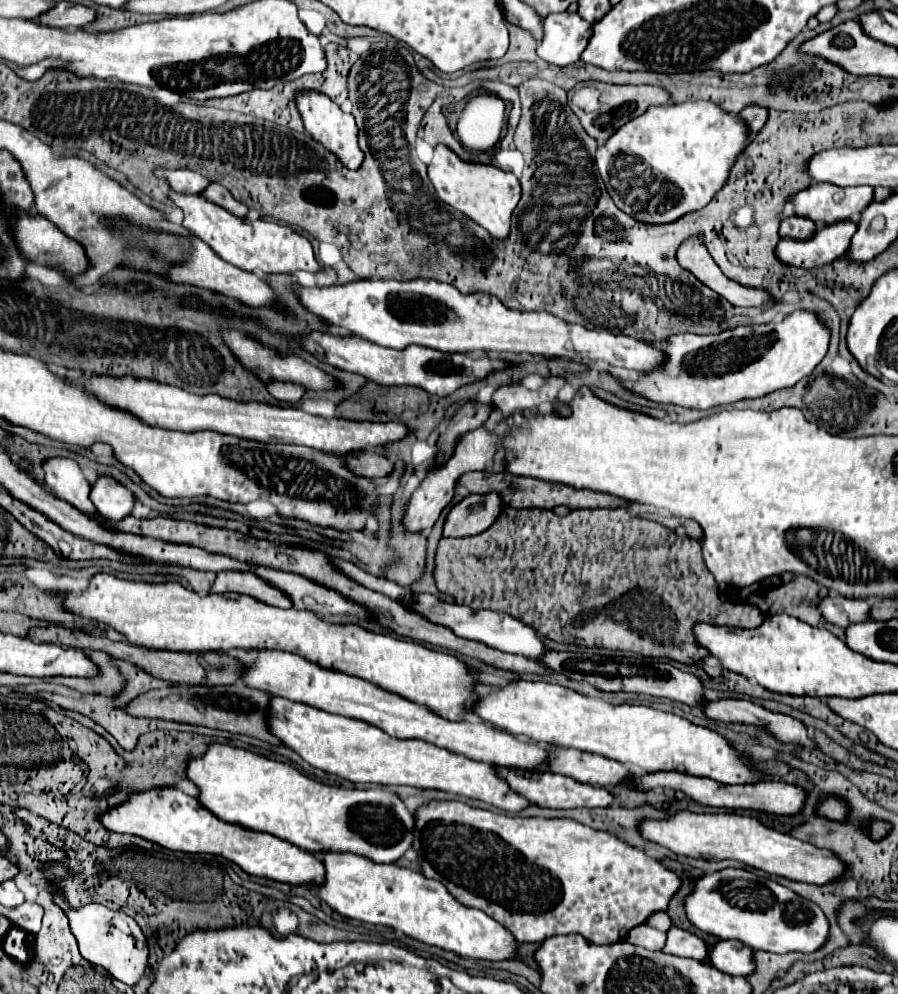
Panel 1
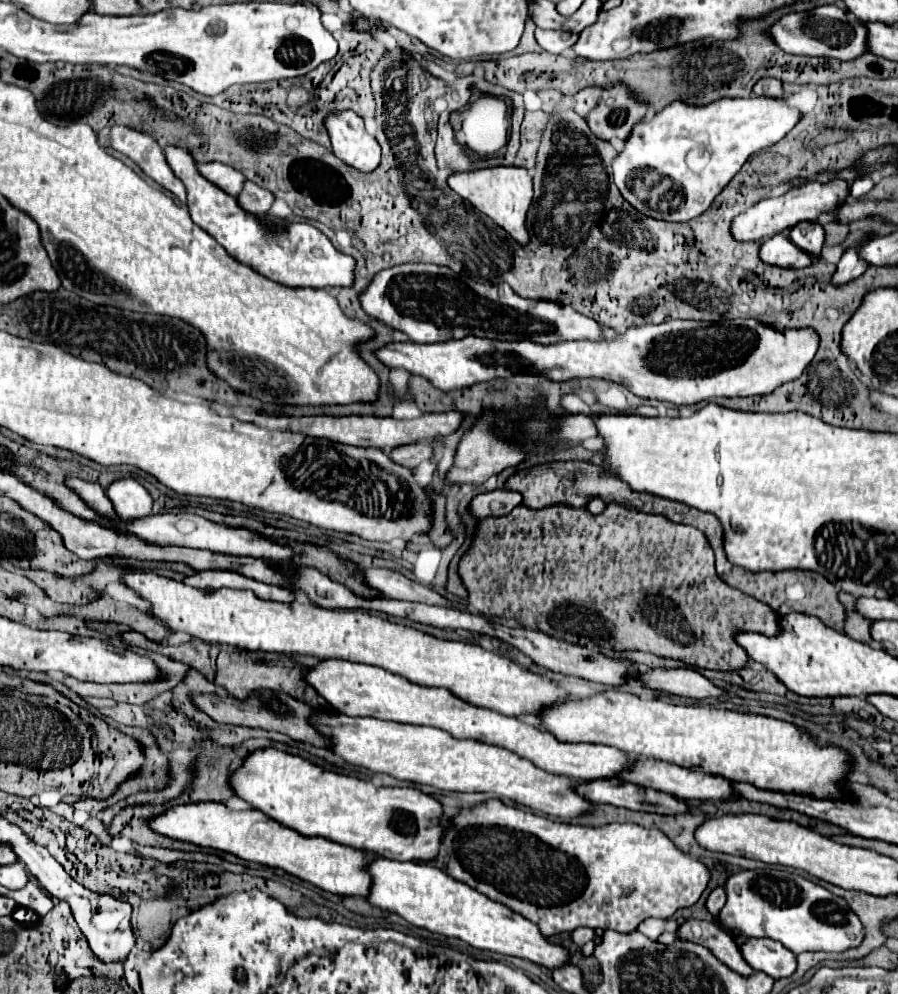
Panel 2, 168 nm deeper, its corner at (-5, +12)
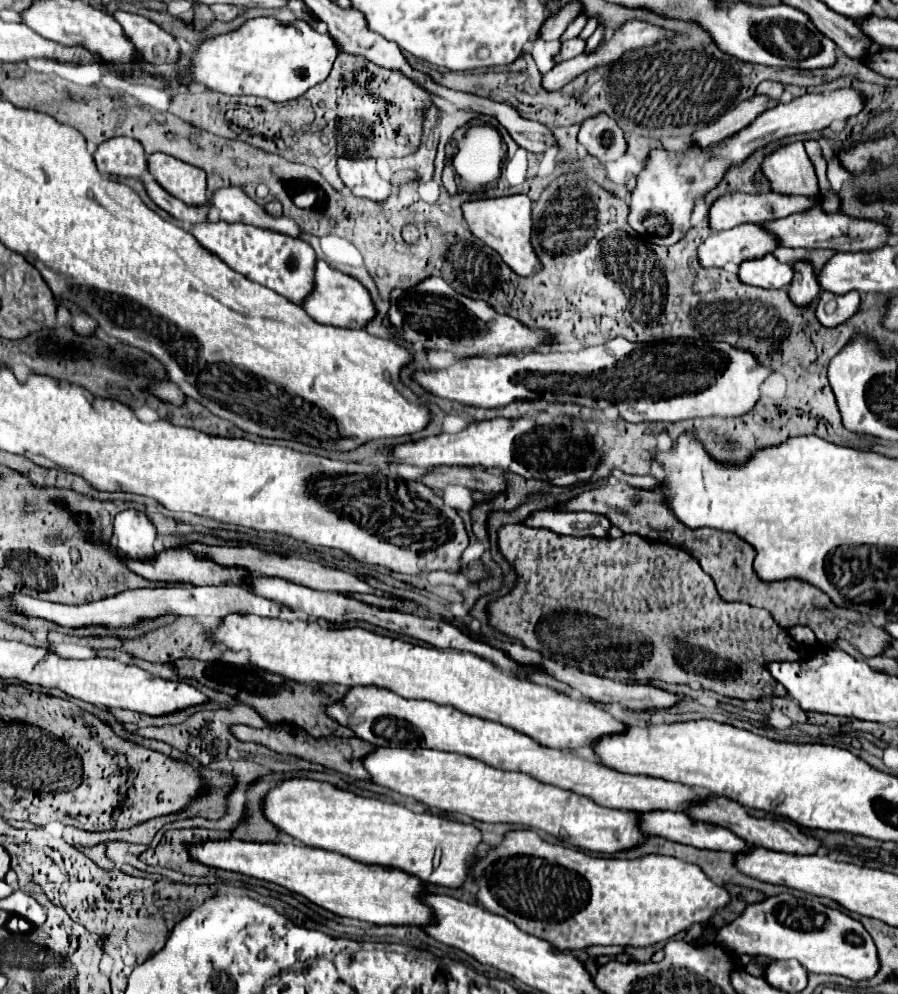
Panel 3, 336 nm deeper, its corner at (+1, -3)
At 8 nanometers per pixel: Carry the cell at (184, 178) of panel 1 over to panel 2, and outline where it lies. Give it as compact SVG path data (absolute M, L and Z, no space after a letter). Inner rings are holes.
M210 161L210 163L198 163L198 171L208 181L212 181L222 191L226 191L228 195L234 195L234 197L240 193L242 183L246 181L242 173L238 173L236 169L224 165L224 163L214 163L214 161Z

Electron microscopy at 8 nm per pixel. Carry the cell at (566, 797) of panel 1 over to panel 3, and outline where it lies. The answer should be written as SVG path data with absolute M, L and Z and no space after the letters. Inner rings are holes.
M648 812L638 816L648 834L662 836L678 844L688 844L704 850L722 850L730 854L746 854L750 848L742 838L734 836L730 830L710 822L694 820L688 814Z

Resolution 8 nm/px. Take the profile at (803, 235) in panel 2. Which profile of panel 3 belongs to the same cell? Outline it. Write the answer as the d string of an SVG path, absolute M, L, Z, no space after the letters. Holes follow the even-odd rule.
M804 260L794 262L794 278L788 288L788 296L798 308L806 308L814 304L816 298L820 296L820 286L816 284L814 268L810 262L804 262Z

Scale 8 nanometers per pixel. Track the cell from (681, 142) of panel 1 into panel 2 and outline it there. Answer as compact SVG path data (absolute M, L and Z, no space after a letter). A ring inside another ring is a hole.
M722 97L708 105L690 105L680 99L672 101L652 119L640 119L632 127L622 151L616 153L616 157L612 159L616 187L620 189L622 197L642 215L680 223L690 221L712 205L716 195L726 187L726 183L742 169L742 165L752 155L778 143L798 123L798 117L800 111L788 107L782 99L770 97Z

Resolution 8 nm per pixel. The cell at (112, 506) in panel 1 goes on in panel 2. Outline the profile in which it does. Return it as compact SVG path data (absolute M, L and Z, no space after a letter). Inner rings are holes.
M132 477L116 479L106 487L106 495L112 501L118 517L122 519L138 519L150 515L152 497L150 493Z

